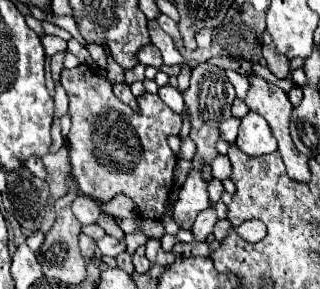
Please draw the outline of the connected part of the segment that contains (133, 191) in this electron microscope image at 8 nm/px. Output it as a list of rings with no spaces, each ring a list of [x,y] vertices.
[[[84,64],[72,68],[72,70],[62,70],[62,86],[70,98],[70,116],[72,116],[72,130],[68,134],[68,148],[70,148],[70,162],[72,162],[72,174],[82,190],[82,194],[92,196],[100,200],[102,204],[110,202],[114,194],[122,192],[130,196],[138,208],[138,218],[140,220],[160,220],[166,210],[166,200],[170,194],[170,188],[174,184],[174,166],[176,158],[174,152],[170,150],[166,136],[178,134],[182,128],[182,114],[170,110],[158,94],[144,92],[138,96],[138,110],[132,112],[130,106],[122,104],[114,92],[112,84],[98,76],[94,70],[86,68]]]

